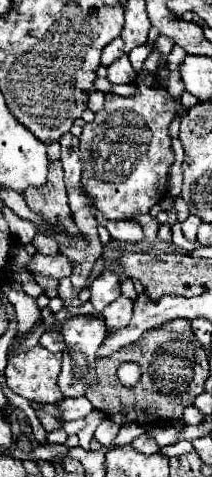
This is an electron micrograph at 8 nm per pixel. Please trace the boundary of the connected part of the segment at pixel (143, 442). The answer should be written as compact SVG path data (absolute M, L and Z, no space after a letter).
M143 433L143 435L139 435L135 441L131 441L131 447L133 447L135 451L139 451L139 453L157 453L157 451L159 451L157 443L155 443L147 433Z

